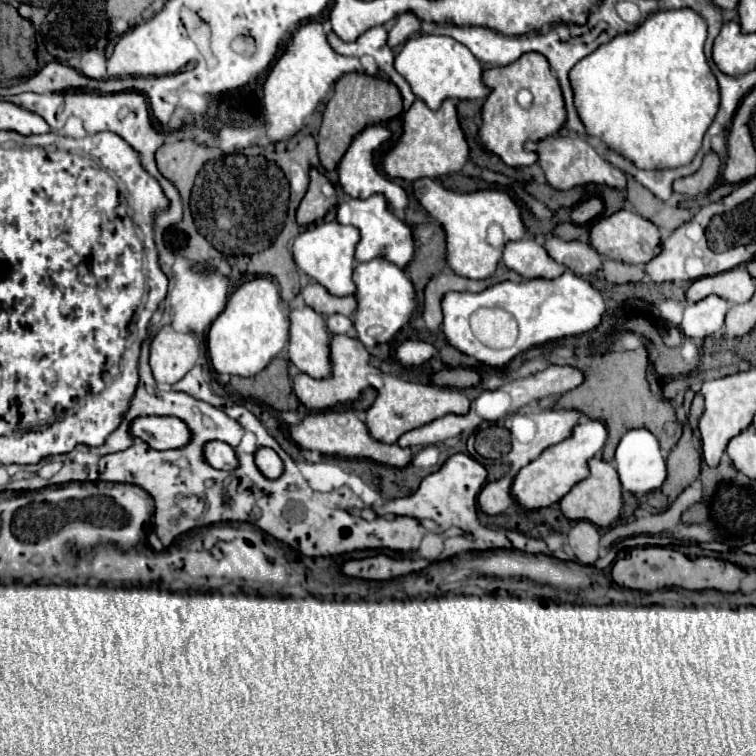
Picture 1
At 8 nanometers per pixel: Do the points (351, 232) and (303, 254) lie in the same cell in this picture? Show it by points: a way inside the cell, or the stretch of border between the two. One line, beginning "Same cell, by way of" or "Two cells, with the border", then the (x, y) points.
Same cell, by way of (334, 247)

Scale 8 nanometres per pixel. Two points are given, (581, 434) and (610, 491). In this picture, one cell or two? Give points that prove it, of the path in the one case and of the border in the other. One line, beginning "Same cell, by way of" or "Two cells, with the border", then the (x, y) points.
Two cells, with the border (559, 502), (566, 493), (570, 492), (570, 489), (576, 483), (587, 477), (588, 461), (600, 455)

